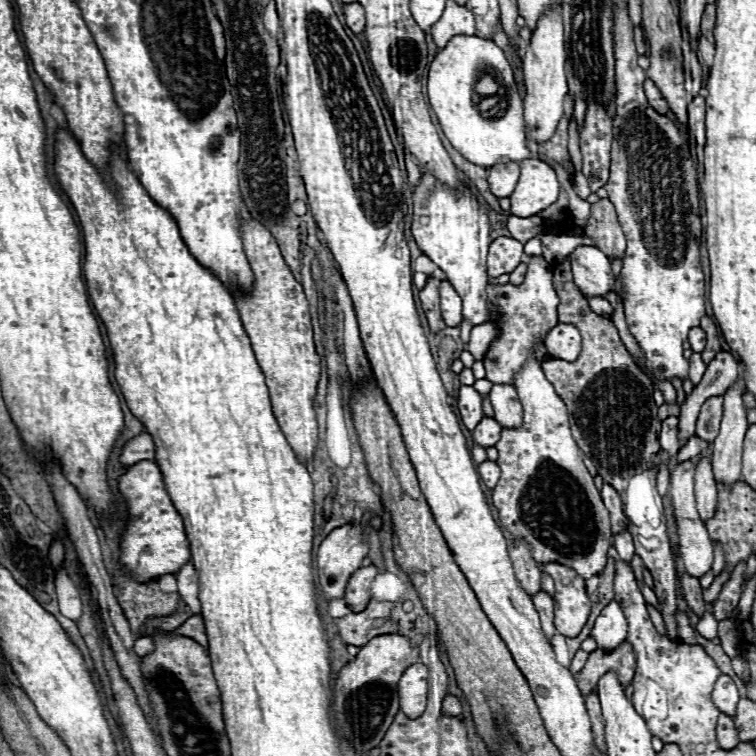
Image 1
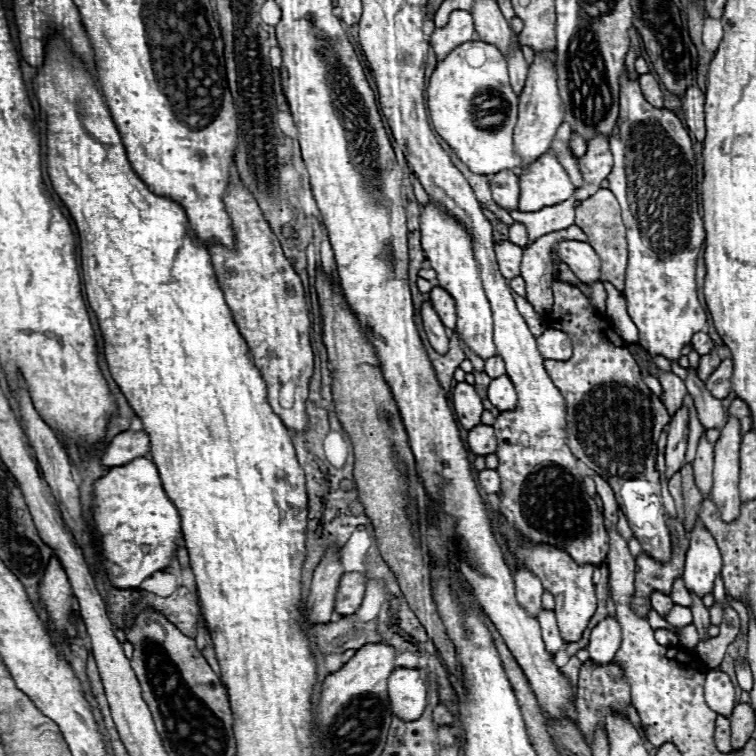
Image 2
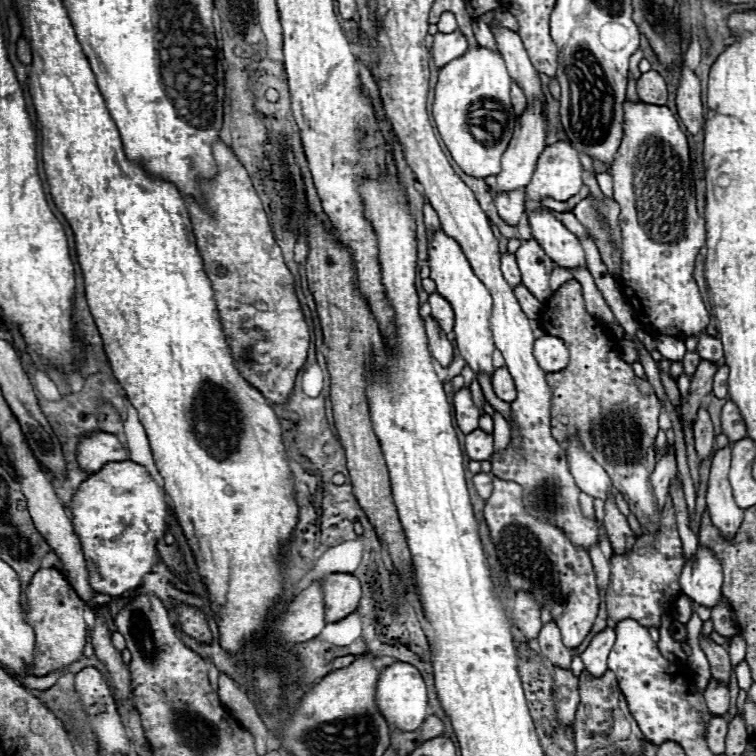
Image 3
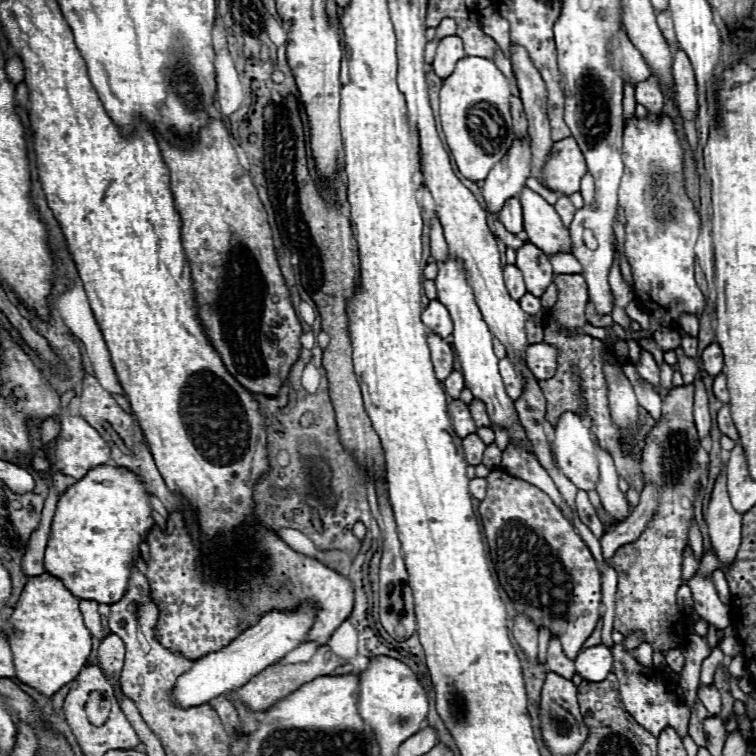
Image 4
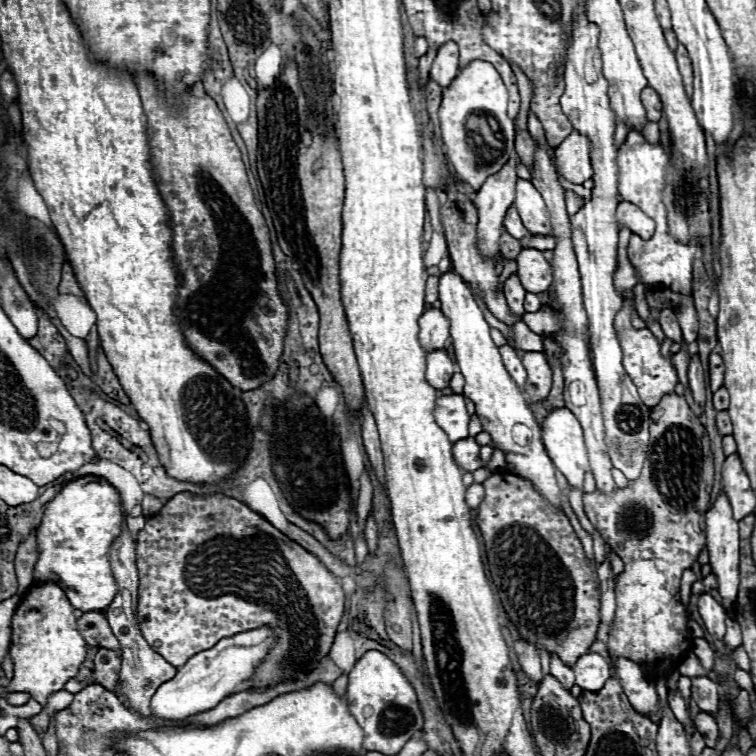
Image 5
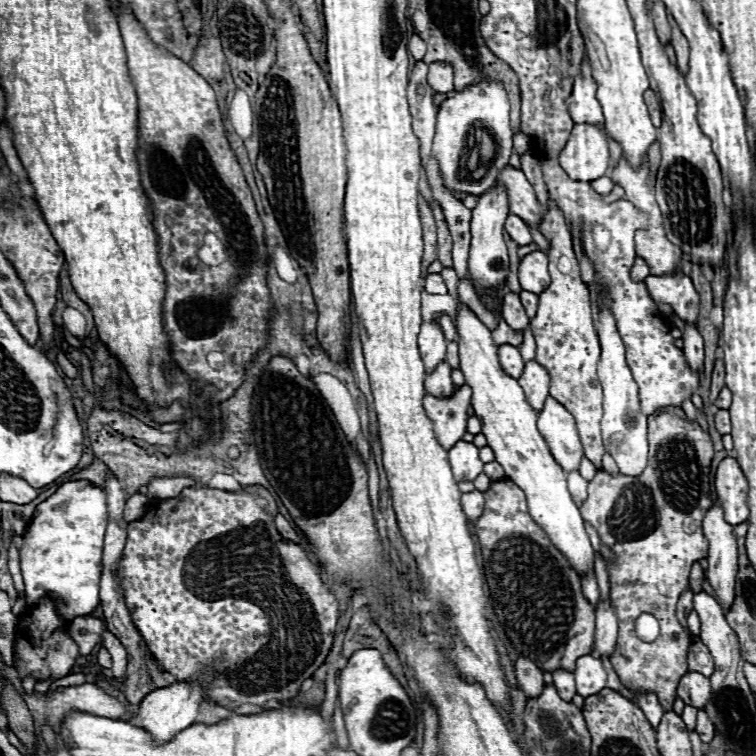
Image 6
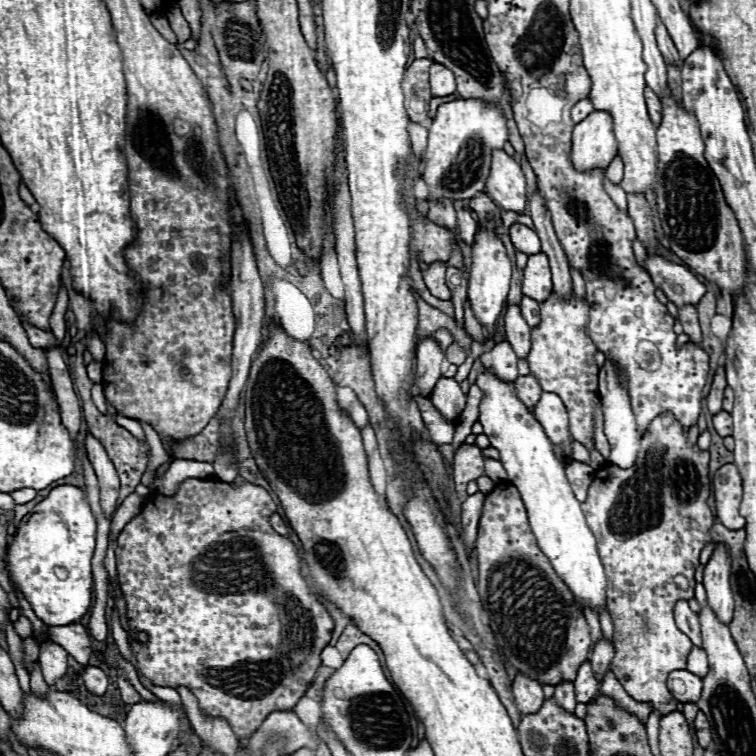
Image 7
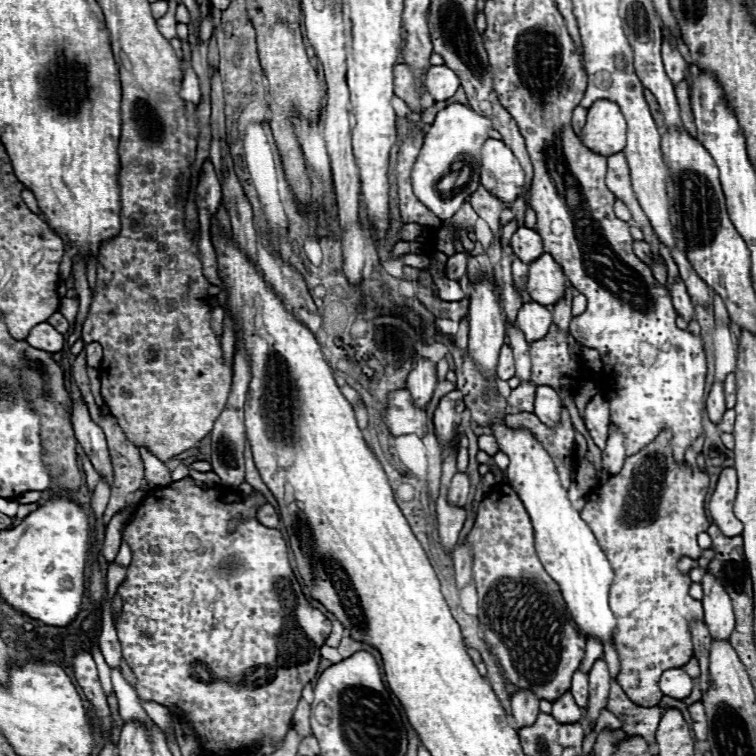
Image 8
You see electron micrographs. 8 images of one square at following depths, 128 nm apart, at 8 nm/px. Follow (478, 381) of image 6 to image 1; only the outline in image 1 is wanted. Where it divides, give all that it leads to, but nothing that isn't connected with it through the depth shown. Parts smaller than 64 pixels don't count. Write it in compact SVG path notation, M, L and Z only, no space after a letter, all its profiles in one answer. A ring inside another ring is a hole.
M422 176L414 188L414 220L412 234L420 250L446 274L446 280L462 298L462 316L472 326L488 322L488 274L486 254L490 246L490 224L486 210L478 204L470 188L464 188L460 196L454 196L450 188L436 182L434 176Z

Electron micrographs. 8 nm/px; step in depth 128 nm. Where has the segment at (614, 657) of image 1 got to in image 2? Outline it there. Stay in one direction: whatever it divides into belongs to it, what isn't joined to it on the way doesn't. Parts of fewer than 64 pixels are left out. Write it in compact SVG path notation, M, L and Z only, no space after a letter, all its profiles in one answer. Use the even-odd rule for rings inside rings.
M584 662L580 668L580 680L578 680L578 690L576 690L576 728L582 732L584 738L592 736L598 728L606 730L606 716L610 712L626 718L628 716L628 706L630 706L630 686L626 682L626 676L622 668L614 662L606 666L596 666L594 662Z

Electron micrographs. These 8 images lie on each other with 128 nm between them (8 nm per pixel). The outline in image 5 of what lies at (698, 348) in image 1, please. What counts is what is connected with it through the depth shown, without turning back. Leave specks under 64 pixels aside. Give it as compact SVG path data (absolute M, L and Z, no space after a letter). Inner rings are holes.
M710 354L710 388L712 392L716 392L724 382L724 364L720 354Z

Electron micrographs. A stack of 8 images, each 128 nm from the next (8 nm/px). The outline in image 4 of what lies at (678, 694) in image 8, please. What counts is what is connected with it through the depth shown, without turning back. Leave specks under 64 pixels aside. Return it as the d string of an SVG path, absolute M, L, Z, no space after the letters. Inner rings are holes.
M712 684L698 688L698 700L706 706L706 710L708 710L712 716L716 716L716 714L720 712L720 706L722 706L722 702L720 702L720 692L718 692Z

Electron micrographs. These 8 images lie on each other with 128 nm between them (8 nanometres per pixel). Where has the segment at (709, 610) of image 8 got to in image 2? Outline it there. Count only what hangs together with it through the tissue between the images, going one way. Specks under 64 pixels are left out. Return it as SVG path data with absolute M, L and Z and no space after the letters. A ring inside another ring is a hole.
M728 418L718 442L714 444L714 486L710 500L716 504L722 522L734 522L740 514L738 476L740 476L740 424L736 418Z

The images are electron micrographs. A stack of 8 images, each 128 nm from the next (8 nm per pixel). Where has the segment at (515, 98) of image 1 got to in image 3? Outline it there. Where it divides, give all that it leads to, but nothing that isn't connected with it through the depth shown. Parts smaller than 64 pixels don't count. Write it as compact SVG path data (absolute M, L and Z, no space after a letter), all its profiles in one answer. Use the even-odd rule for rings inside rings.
M468 48L468 52L452 62L448 62L440 74L434 96L434 120L440 130L440 136L448 150L452 152L454 162L474 178L488 178L498 174L500 156L508 148L514 130L514 110L510 104L510 76L506 72L502 56L486 48ZM484 118L484 128L492 134L490 142L474 138L470 132L470 120Z

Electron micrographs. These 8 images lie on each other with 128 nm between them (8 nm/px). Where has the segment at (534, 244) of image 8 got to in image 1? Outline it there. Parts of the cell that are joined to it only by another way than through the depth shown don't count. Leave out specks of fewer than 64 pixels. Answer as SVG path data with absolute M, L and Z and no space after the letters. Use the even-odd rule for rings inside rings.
M500 162L488 170L488 184L490 192L498 198L508 198L518 182L520 166L514 162Z

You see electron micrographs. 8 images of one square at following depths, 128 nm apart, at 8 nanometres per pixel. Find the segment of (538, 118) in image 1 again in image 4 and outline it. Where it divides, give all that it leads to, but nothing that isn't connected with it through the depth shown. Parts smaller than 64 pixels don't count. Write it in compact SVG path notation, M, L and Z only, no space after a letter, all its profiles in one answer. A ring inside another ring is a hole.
M514 140L508 154L490 170L482 184L482 196L488 216L496 216L506 200L514 198L530 176L530 140Z

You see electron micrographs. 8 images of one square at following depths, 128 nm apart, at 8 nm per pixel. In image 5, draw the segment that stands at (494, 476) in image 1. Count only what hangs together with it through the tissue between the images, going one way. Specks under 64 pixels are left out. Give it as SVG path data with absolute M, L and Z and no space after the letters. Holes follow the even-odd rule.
M472 484L468 490L466 490L466 504L474 510L480 506L480 502L484 500L484 488L482 484Z

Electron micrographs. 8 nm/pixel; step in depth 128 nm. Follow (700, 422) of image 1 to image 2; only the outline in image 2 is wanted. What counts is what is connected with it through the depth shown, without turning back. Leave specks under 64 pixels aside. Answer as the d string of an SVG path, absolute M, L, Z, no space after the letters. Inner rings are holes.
M688 368L688 376L686 376L686 388L690 392L690 396L694 398L696 410L698 410L698 418L702 422L702 426L708 428L718 428L724 420L726 420L726 412L722 410L722 402L718 398L714 398L710 392L706 392L706 386L698 380L696 370Z

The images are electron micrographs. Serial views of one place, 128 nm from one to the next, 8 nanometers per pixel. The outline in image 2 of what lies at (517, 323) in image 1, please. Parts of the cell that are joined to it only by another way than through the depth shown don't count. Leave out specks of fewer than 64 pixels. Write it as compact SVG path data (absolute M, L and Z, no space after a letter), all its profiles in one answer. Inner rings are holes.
M572 224L570 228L562 230L562 232L552 232L546 234L542 238L538 238L536 242L528 244L524 248L522 254L522 278L526 280L526 300L534 306L534 310L538 314L546 314L552 308L552 260L550 260L550 250L554 246L556 240L568 238L568 234L572 234L572 238L578 238L580 242L586 242L586 234L582 230L576 232L576 226Z

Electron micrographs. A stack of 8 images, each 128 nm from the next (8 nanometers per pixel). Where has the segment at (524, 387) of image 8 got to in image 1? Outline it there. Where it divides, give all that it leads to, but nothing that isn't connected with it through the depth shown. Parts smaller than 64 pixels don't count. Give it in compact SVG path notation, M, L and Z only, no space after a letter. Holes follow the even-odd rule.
M558 324L558 326L554 326L546 334L544 344L546 344L548 354L552 358L566 360L566 362L574 362L580 356L580 350L582 350L580 332L572 324Z

